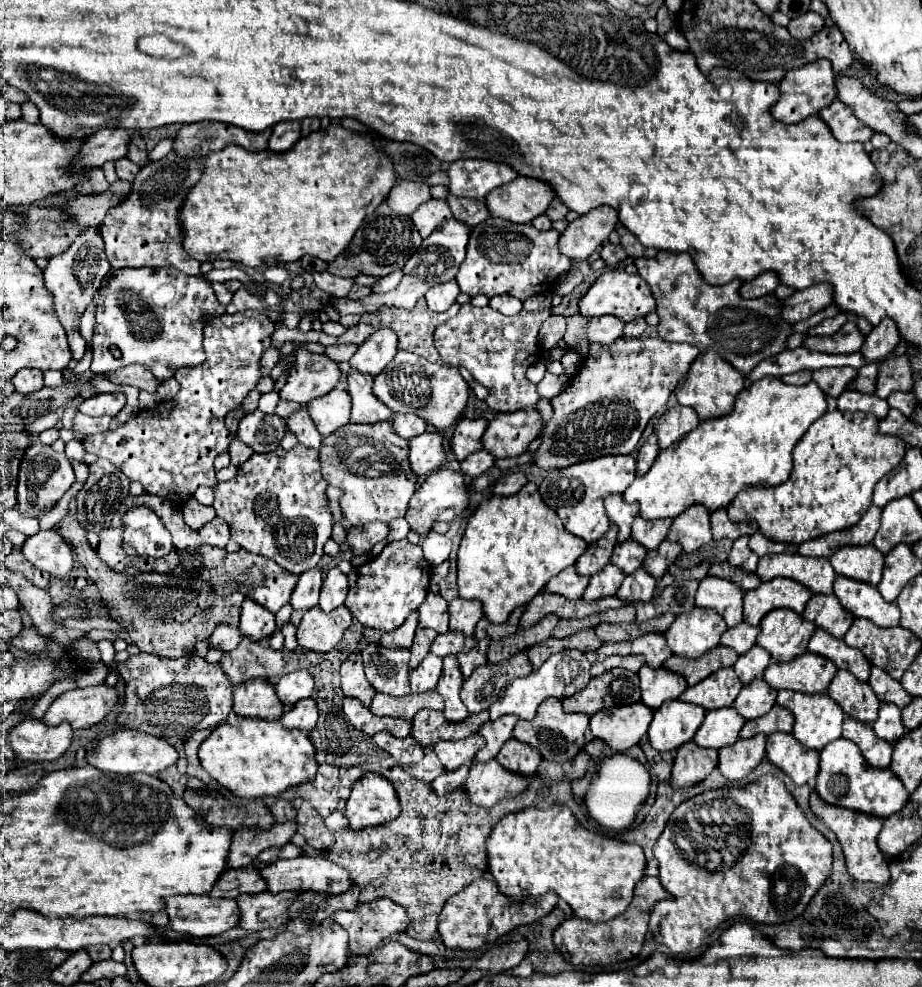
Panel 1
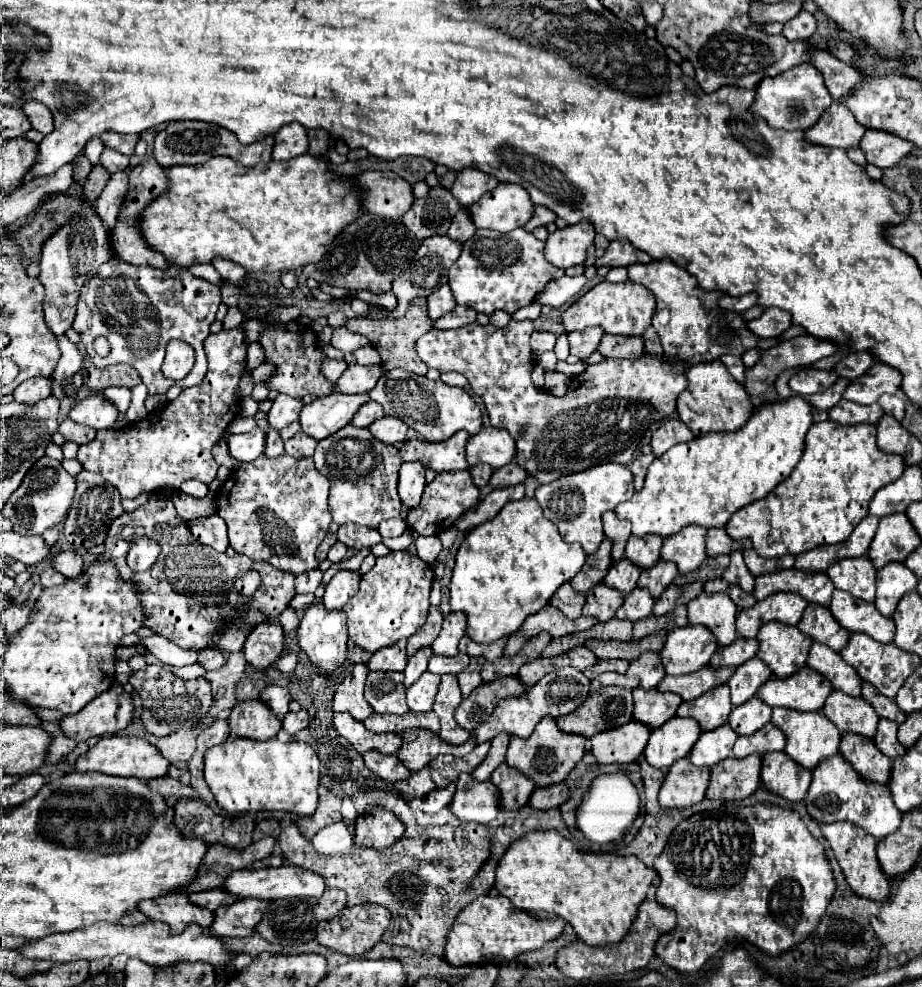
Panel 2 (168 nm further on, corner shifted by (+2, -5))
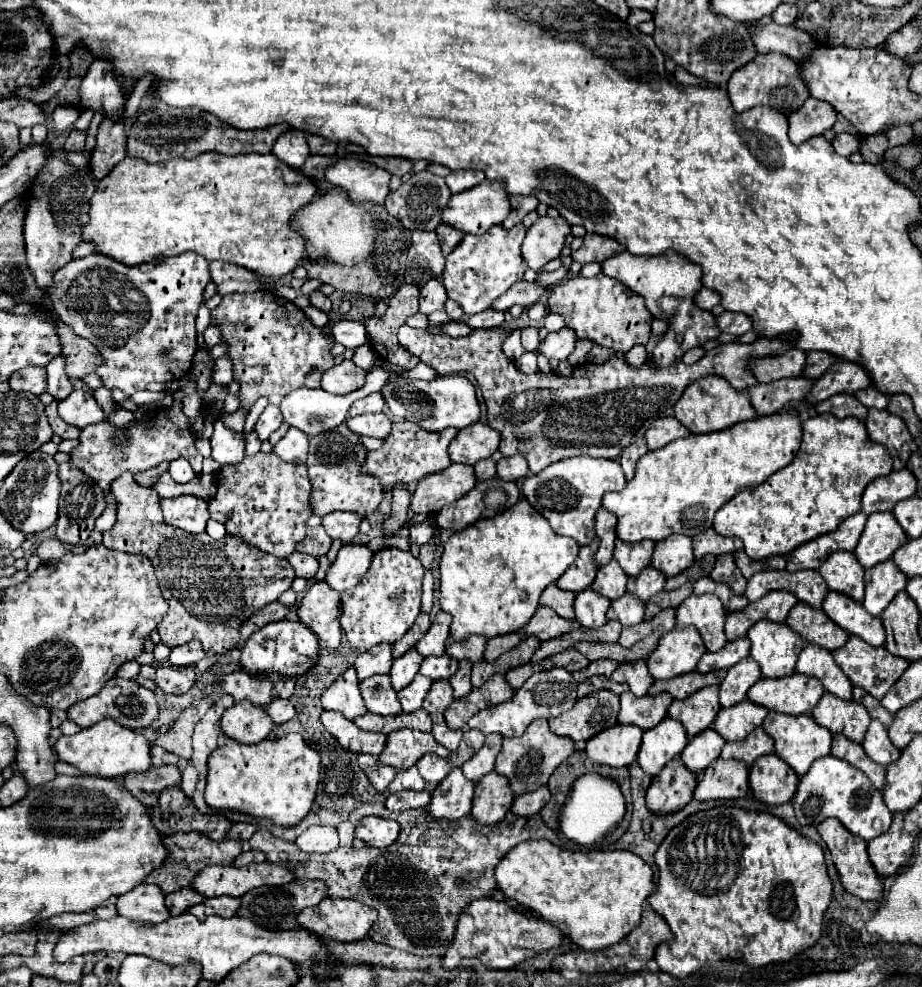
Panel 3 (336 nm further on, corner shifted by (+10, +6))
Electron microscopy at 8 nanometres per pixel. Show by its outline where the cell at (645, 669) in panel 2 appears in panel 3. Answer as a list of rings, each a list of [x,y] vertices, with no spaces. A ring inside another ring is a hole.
[[[635,661],[635,665],[619,665],[611,679],[617,683],[627,683],[629,691],[635,693],[635,697],[645,697],[647,689],[653,685],[645,661]]]

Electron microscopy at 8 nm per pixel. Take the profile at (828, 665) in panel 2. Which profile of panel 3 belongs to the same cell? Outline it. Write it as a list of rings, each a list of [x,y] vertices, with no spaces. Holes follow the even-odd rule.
[[[807,645],[799,655],[797,673],[819,679],[823,689],[839,699],[845,699],[845,701],[851,699],[853,685],[847,681],[843,671],[835,665],[835,661],[833,661],[831,653],[827,653],[827,649]]]

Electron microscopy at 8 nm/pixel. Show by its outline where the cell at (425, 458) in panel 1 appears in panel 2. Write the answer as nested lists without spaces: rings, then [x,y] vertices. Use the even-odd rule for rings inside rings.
[[[403,462],[399,470],[399,496],[405,506],[413,508],[419,504],[425,488],[425,466],[415,462]]]

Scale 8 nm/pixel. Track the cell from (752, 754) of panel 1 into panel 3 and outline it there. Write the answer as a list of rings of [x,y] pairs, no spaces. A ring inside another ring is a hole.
[[[715,761],[703,777],[699,777],[693,799],[709,801],[709,799],[741,799],[749,791],[749,771],[747,765],[739,765],[737,761]]]

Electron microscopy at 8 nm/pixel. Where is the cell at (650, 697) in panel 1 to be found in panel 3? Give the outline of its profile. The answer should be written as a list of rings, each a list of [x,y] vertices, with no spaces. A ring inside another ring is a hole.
[[[633,693],[621,695],[621,709],[619,709],[619,725],[635,725],[643,731],[653,729],[657,723],[661,723],[667,717],[667,709],[671,705],[673,697],[667,693],[661,693],[659,697],[635,697]]]

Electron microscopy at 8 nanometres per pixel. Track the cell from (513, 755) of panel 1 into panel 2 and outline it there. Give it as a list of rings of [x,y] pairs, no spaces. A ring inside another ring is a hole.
[[[507,762],[499,764],[491,776],[491,782],[499,788],[503,796],[503,808],[507,810],[517,810],[523,804],[527,804],[535,782],[531,782],[529,776],[519,772],[517,768],[509,766]]]

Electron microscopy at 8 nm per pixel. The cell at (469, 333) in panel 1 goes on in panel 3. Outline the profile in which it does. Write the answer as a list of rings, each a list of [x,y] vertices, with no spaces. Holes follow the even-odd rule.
[[[403,325],[397,333],[399,341],[407,345],[409,353],[417,355],[423,363],[433,367],[439,375],[451,375],[461,371],[471,371],[477,379],[485,405],[487,405],[487,423],[491,429],[501,433],[499,451],[503,457],[521,453],[529,461],[529,471],[533,475],[541,473],[547,465],[575,457],[605,457],[617,459],[617,455],[631,445],[635,433],[641,425],[671,409],[683,389],[705,377],[705,375],[723,375],[729,385],[737,391],[745,391],[755,383],[755,377],[745,371],[745,365],[751,355],[775,355],[791,349],[787,339],[759,339],[751,345],[727,343],[711,349],[695,365],[673,363],[669,367],[643,367],[631,369],[625,359],[613,357],[601,365],[581,365],[569,377],[545,375],[545,373],[521,373],[511,359],[501,351],[501,343],[509,337],[509,331],[501,329],[475,329],[467,337],[453,339],[449,335],[429,335],[425,329],[411,329]]]

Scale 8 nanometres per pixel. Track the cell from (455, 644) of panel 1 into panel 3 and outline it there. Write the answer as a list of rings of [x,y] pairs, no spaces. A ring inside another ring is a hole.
[[[447,655],[443,657],[425,657],[421,663],[419,673],[429,677],[431,681],[441,681],[441,679],[449,679],[453,673],[457,671],[457,661],[451,661]]]

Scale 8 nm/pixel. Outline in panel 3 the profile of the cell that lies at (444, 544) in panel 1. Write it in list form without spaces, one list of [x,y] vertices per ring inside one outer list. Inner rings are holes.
[[[429,521],[409,525],[409,539],[411,539],[411,543],[415,543],[417,547],[425,545],[425,543],[431,539],[431,533],[433,533],[433,527],[431,527]]]

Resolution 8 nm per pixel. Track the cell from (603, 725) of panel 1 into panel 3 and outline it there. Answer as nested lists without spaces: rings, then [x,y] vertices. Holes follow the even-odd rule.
[[[615,725],[587,741],[585,753],[597,765],[629,767],[637,759],[641,735],[643,731],[635,729],[635,725]]]

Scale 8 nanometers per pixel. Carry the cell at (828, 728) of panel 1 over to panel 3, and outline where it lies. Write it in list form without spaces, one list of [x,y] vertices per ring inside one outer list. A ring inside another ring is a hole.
[[[769,713],[763,721],[763,729],[775,741],[775,755],[781,757],[797,773],[797,777],[803,777],[813,765],[813,761],[827,757],[831,751],[833,735],[827,733],[827,729],[815,725],[815,721],[809,715],[787,717],[783,713]]]

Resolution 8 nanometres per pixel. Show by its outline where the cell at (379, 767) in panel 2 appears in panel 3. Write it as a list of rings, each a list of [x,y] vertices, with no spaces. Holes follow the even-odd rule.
[[[365,753],[359,755],[359,767],[365,771],[365,775],[369,777],[371,785],[379,793],[385,793],[387,787],[389,787],[389,783],[397,775],[395,769],[385,767],[385,765],[379,765],[379,759],[377,757],[371,757],[371,755],[365,755]]]

